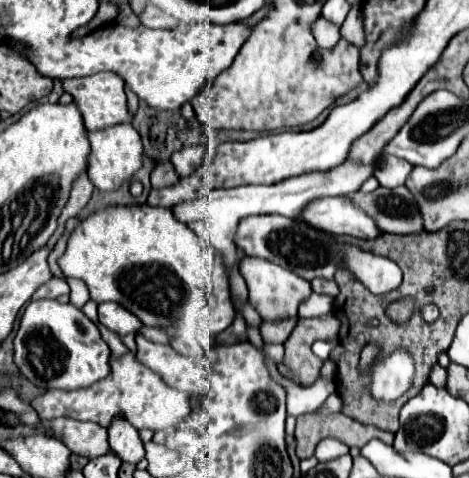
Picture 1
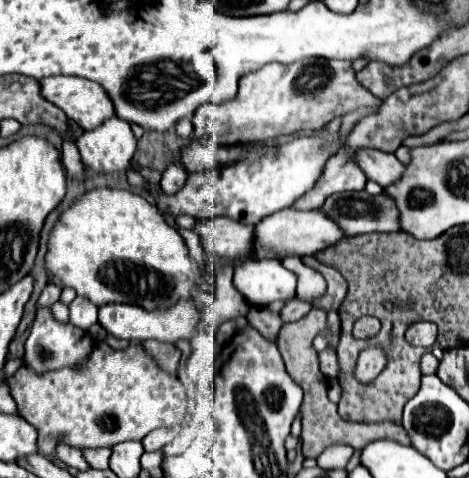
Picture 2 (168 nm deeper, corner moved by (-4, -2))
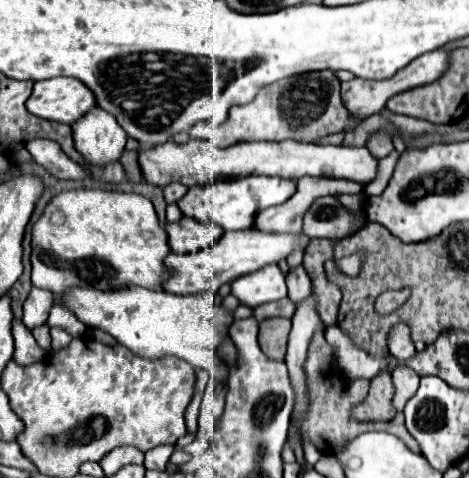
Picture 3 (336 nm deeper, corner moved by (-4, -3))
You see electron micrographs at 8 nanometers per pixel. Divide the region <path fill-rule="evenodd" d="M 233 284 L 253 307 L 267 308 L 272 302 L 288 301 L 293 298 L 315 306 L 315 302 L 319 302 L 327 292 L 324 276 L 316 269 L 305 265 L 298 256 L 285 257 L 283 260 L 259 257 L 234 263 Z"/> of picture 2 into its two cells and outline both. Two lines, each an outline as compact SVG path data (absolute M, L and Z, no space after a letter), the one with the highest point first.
M289 256L281 260L285 269L294 273L297 278L297 298L305 303L315 306L315 302L319 302L327 292L327 284L324 276L302 262L302 258L298 256Z
M253 258L234 263L233 284L253 307L297 298L297 278L277 258Z

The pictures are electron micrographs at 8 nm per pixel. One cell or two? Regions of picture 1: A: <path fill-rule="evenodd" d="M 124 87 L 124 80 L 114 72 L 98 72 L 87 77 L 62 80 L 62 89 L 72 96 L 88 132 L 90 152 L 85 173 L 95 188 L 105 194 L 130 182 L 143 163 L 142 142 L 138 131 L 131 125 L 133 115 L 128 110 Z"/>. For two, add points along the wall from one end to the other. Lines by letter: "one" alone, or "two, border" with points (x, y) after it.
A: two, border (130, 122), (119, 122), (88, 132)

